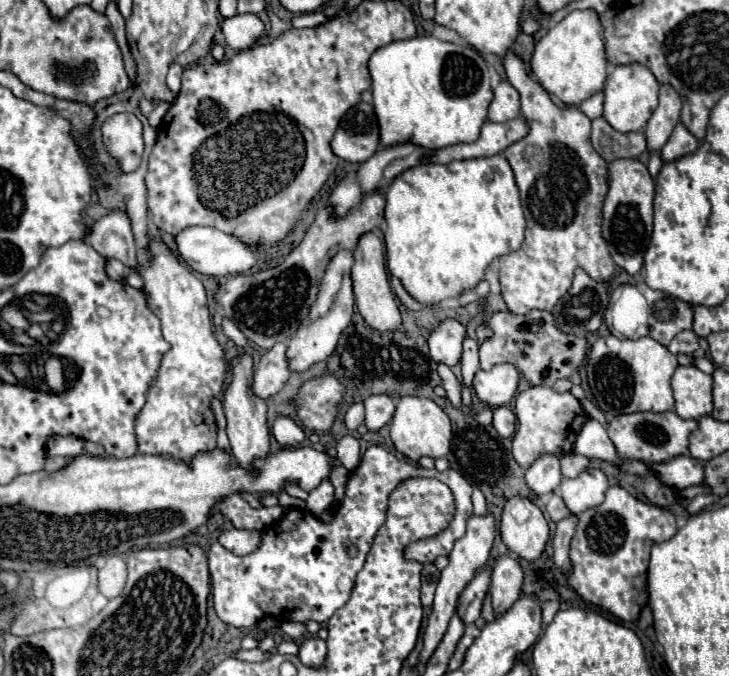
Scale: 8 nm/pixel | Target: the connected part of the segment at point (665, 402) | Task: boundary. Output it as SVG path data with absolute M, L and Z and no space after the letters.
M615 336L599 338L587 356L587 380L597 406L611 414L631 414L631 412L667 412L673 410L671 376L679 366L677 356L671 354L663 344L653 338L619 340Z

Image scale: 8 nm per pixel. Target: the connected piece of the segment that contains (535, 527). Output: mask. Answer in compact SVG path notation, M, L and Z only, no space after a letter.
M509 498L501 516L501 538L519 558L535 560L541 556L549 538L549 526L541 510L529 498Z

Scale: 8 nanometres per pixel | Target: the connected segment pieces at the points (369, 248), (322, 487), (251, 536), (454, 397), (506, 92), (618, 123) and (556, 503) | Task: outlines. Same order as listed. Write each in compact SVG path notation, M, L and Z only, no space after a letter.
M371 232L367 236L359 238L359 244L355 248L355 266L353 266L351 278L353 278L355 302L357 302L361 316L365 318L365 322L371 328L375 328L377 332L393 332L393 330L401 328L401 312L395 302L395 294L391 292L391 286L389 286L383 242Z
M325 478L317 488L313 488L309 492L309 498L307 498L307 510L315 516L319 516L327 506L333 504L333 498L335 498L335 488L331 484L329 478Z
M225 530L219 536L219 542L233 554L237 556L247 556L251 552L255 552L261 544L261 530Z
M439 364L439 376L443 380L443 388L447 390L447 398L455 408L461 408L461 382L455 378L449 366Z
M501 82L493 90L493 100L489 104L487 118L491 122L509 122L519 116L519 94L509 82Z
M627 64L627 66L615 66L605 82L605 110L603 118L619 132L641 132L657 104L659 84L655 76L643 68L641 64Z
M557 492L549 498L549 502L547 502L545 508L547 508L547 512L549 512L549 516L551 516L553 522L559 522L559 520L571 516L571 512L567 510L567 506L563 504L563 498L561 498Z

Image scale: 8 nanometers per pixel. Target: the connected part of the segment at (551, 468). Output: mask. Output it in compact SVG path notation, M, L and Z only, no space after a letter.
M545 454L545 456L537 458L525 474L527 486L537 496L545 496L545 494L555 492L561 484L561 478L563 476L559 472L559 458L551 456L551 454Z

